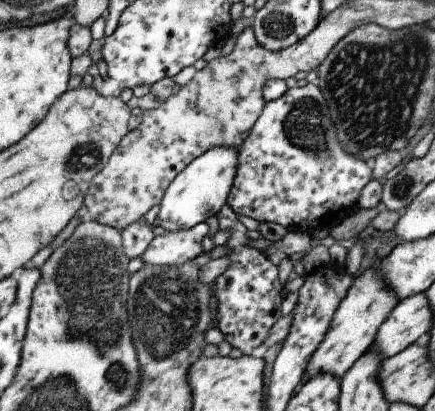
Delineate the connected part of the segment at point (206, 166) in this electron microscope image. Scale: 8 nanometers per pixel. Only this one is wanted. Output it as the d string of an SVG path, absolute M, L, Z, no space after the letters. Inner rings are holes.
M212 147L191 160L166 186L154 225L165 231L186 230L206 221L226 205L226 197L237 169L237 148Z

